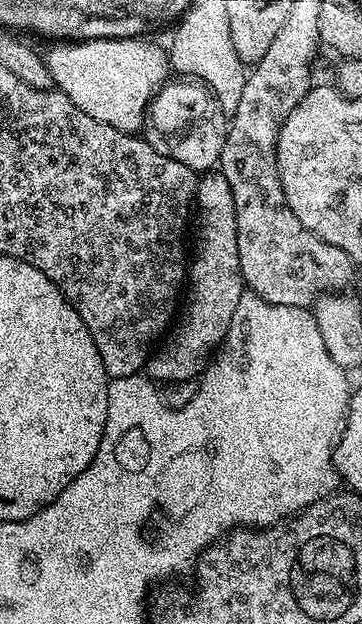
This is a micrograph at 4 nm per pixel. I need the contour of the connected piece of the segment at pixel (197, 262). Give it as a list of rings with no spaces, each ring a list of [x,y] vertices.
[[[206,172],[199,177],[196,222],[197,218],[198,231],[192,234],[192,257],[188,262],[188,281],[184,286],[182,323],[173,327],[174,335],[172,330],[151,353],[144,367],[146,377],[158,384],[180,383],[201,375],[221,346],[228,324],[232,324],[236,304],[240,304],[240,296],[244,292],[240,252],[236,248],[236,208],[232,204],[232,188],[228,188],[228,180],[224,180],[221,172]]]

